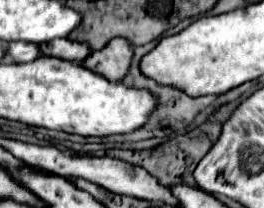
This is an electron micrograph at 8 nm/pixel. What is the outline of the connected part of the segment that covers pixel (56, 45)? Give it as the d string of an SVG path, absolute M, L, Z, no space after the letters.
M59 38L59 40L51 40L47 44L39 44L39 50L43 56L53 56L53 58L69 60L69 62L79 62L79 60L83 60L83 56L91 54L91 48L87 48L87 44L71 42L67 38Z

